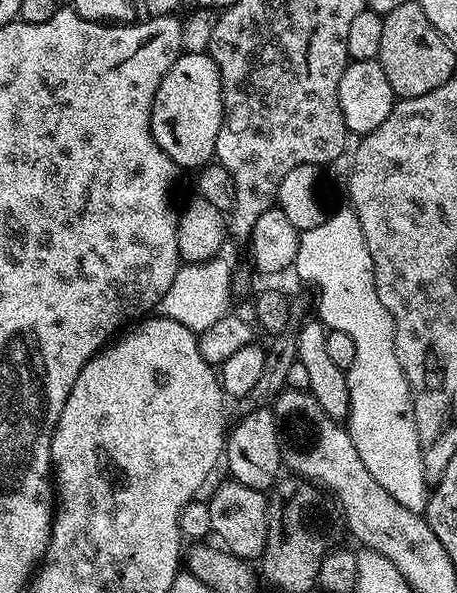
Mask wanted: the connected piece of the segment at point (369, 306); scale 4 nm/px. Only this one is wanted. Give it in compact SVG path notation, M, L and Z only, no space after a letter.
M344 207L338 212L330 211L319 226L300 233L298 254L292 267L297 270L297 276L303 283L310 284L317 291L316 319L326 329L334 328L343 330L343 334L351 334L351 342L355 342L355 362L347 369L351 394L347 427L355 450L359 450L359 458L363 458L363 466L367 466L371 478L375 478L375 482L379 482L379 486L383 486L383 490L387 490L395 502L407 506L407 510L412 512L424 513L430 489L425 479L423 454L413 417L413 399L403 374L403 366L399 366L399 358L395 354L393 319L391 314L387 314L387 306L379 302L379 294L375 290L373 263L363 238L363 226L359 226L359 218L353 213L352 207Z

